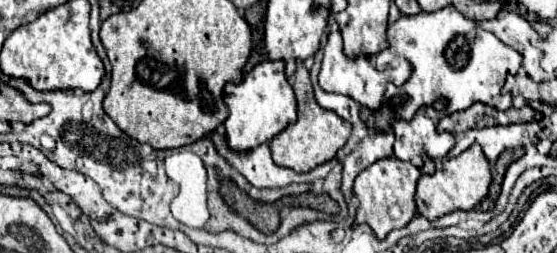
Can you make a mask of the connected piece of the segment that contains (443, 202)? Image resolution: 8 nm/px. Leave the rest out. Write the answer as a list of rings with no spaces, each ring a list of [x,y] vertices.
[[[472,145],[458,157],[444,159],[442,167],[434,175],[422,175],[418,179],[418,187],[414,195],[418,213],[428,221],[434,221],[452,211],[470,211],[488,195],[490,181],[492,181],[492,171],[488,159],[484,157],[480,145]]]

